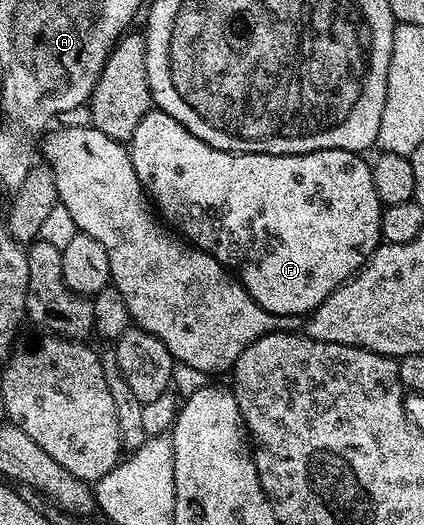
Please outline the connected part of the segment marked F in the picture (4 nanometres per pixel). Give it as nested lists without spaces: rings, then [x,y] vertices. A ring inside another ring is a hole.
[[[158,109],[147,111],[145,117],[141,117],[141,125],[137,125],[137,129],[129,140],[129,150],[133,169],[137,169],[137,177],[141,181],[143,190],[147,192],[158,214],[176,232],[186,236],[200,251],[208,251],[218,263],[222,263],[224,267],[234,272],[243,288],[253,297],[253,301],[257,301],[257,305],[264,307],[273,316],[310,316],[311,312],[316,311],[342,283],[347,282],[352,275],[356,275],[367,264],[370,255],[379,248],[384,206],[379,202],[377,189],[373,189],[371,163],[363,160],[362,154],[341,149],[310,151],[304,155],[244,155],[233,151],[222,151],[213,149],[205,141],[193,137],[193,133],[185,129],[185,125],[169,117],[169,113]]]

